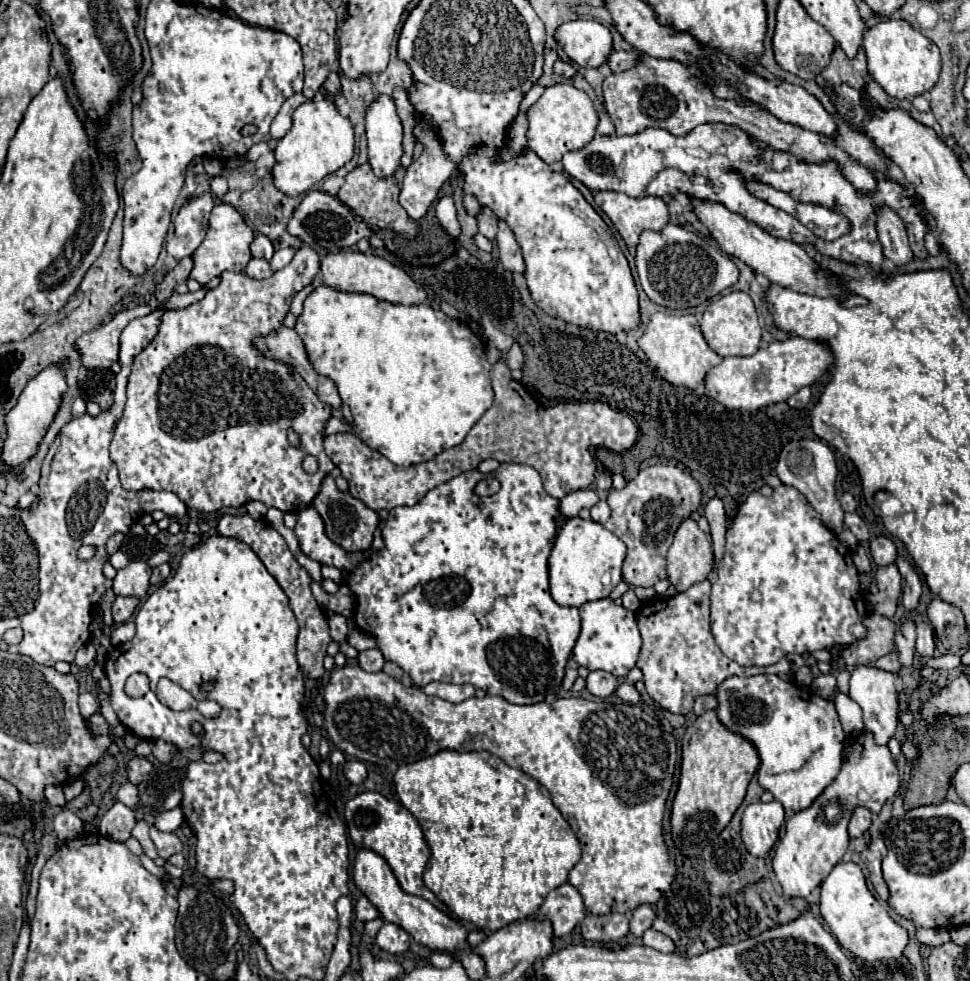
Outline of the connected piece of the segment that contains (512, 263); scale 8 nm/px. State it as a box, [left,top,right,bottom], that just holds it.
[496,221,526,273]

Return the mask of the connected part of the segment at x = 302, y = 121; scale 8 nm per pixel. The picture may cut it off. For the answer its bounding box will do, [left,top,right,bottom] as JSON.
[272,97,354,197]

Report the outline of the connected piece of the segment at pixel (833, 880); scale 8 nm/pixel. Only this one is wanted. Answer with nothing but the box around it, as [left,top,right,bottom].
[820,863,908,961]

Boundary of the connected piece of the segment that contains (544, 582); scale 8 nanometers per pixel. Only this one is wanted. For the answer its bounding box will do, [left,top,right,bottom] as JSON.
[294,463,580,705]

